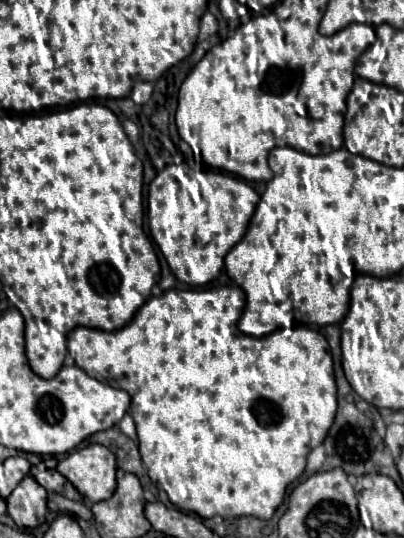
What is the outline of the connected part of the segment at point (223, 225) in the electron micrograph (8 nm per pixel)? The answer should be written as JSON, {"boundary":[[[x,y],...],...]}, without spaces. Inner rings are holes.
{"boundary":[[[186,163],[170,164],[148,188],[150,236],[182,284],[204,286],[218,278],[224,256],[244,236],[258,200],[254,188],[240,178],[212,170],[194,172]]]}

